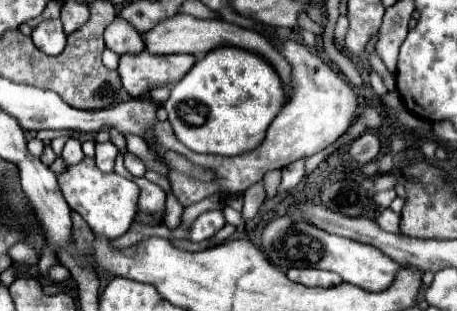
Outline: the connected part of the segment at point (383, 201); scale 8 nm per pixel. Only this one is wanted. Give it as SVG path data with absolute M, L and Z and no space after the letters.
M394 188L381 191L376 193L374 195L374 201L376 201L376 204L380 206L383 209L388 208L388 205L394 200L394 198L397 197L397 193Z

